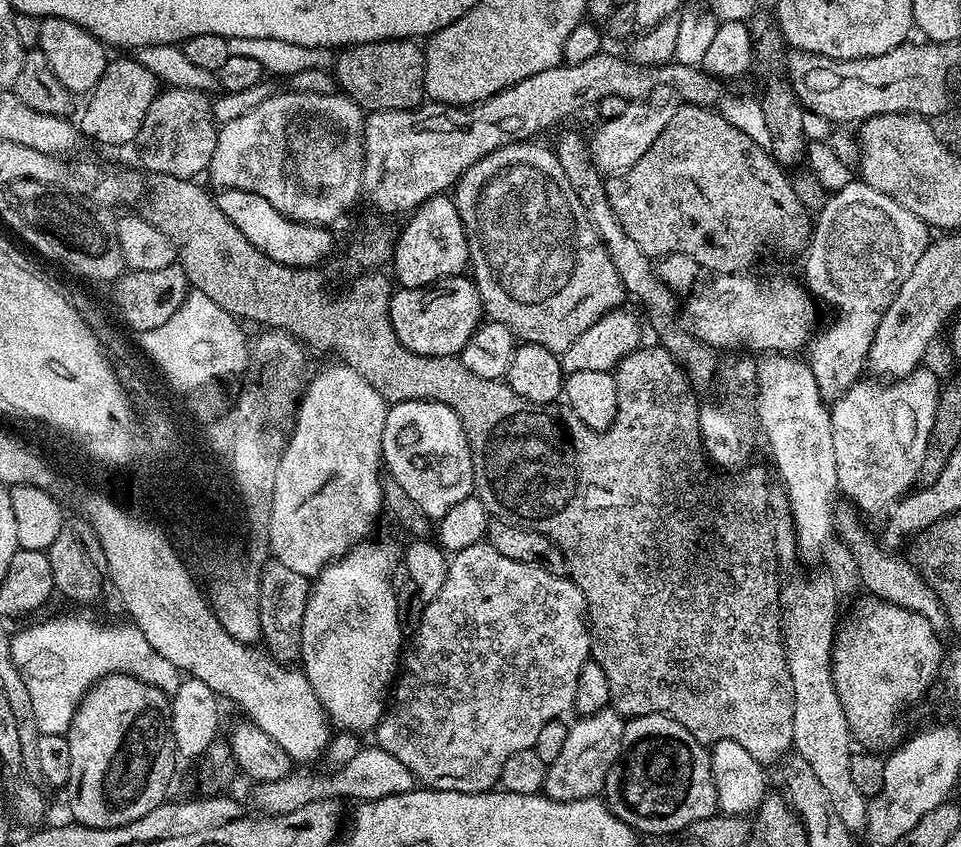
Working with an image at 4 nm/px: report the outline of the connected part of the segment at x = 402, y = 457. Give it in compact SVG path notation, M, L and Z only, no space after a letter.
M403 400L389 407L384 427L382 464L390 479L398 482L398 486L402 486L402 490L406 490L409 498L430 518L441 518L474 492L472 455L462 422L450 406L435 404L433 400Z

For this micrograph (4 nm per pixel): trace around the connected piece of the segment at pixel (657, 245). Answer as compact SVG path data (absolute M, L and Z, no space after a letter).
M684 104L680 108L677 107L672 113L666 130L662 130L662 134L658 134L654 146L650 146L650 150L646 150L646 154L642 154L642 158L638 158L638 162L634 162L634 166L630 166L630 170L609 175L603 181L602 187L610 202L610 210L614 210L622 230L626 234L630 234L630 238L634 238L634 242L638 242L638 250L642 250L650 258L661 258L670 255L671 252L688 254L704 270L711 271L712 274L743 273L745 270L751 269L751 264L759 258L764 244L776 252L781 252L784 256L794 255L799 248L801 251L811 237L814 220L811 215L808 217L808 212L804 209L799 194L792 189L792 184L788 181L787 174L784 173L787 171L776 163L776 159L769 149L758 146L750 138L746 138L746 134L735 128L719 111L712 111L716 110L698 104Z

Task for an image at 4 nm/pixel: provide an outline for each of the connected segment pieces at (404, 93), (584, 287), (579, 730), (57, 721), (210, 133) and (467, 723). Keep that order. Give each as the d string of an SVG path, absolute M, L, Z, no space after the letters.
M412 38L375 40L369 44L345 47L335 57L332 72L339 89L368 112L417 108L423 103L426 94L424 49Z
M521 142L507 144L489 156L483 156L474 166L470 166L461 174L454 185L454 199L456 209L462 218L464 233L468 239L468 258L470 261L470 278L475 282L480 295L480 301L484 307L484 315L489 321L504 324L521 341L529 344L541 344L546 350L557 354L563 354L568 348L569 340L578 338L582 330L586 330L594 322L598 322L611 309L619 308L625 303L626 293L622 278L618 276L618 270L610 258L610 254L604 249L600 235L588 220L586 210L580 201L580 194L572 188L568 177L563 173L562 165L551 147L543 148L540 142Z
M607 707L575 722L566 734L566 746L562 746L554 763L548 765L542 792L552 800L591 800L603 793L604 779L620 756L626 720L619 712Z
M64 616L61 620L46 620L42 624L32 624L29 628L22 629L11 637L11 644L14 666L19 670L26 689L30 692L37 730L43 735L65 735L82 698L103 676L133 676L165 694L175 694L182 679L180 669L166 662L166 658L162 658L162 654L158 654L158 650L154 650L154 646L146 642L144 635L131 622L120 624L117 628L107 628L104 624L83 620L80 616Z
M165 87L156 93L146 118L134 141L134 149L149 173L191 180L207 173L214 154L218 123L212 115L212 103L205 93L196 89Z
M479 542L466 546L451 557L446 574L446 586L442 586L438 598L427 601L423 607L420 625L412 636L412 645L409 648L407 645L398 679L391 689L390 703L384 717L374 729L375 743L394 758L398 758L398 762L402 762L402 766L406 766L406 770L410 770L423 787L435 788L437 792L487 792L497 787L502 766L506 766L506 758L510 758L510 754L531 748L546 722L559 720L565 715L563 712L573 711L572 703L574 690L578 687L578 674L582 674L582 666L590 659L592 647L592 638L585 620L584 595L570 578L547 572L538 566L514 562L503 554L498 554L498 550L494 550L492 544Z

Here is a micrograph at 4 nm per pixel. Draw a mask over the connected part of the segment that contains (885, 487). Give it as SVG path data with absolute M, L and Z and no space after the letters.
M921 366L914 372L909 372L899 378L893 379L885 388L875 388L872 384L864 384L865 382L857 382L852 388L846 390L846 394L842 394L840 399L831 405L832 414L832 433L834 434L834 462L838 466L838 488L841 493L844 492L861 508L864 512L880 512L891 509L894 504L908 493L913 491L917 483L920 471L924 465L926 458L926 450L928 449L928 440L932 437L932 430L936 427L936 418L940 406L940 393L942 384L936 381L936 376L932 372L927 372L927 367Z

